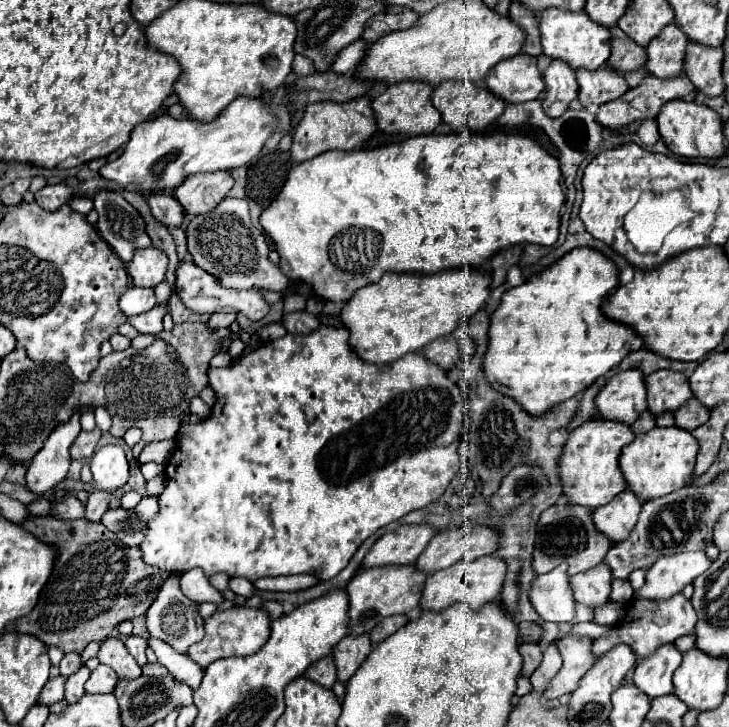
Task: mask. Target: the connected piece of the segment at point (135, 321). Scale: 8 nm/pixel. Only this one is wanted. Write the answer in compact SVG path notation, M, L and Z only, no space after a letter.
M156 304L152 310L138 314L134 318L130 318L128 322L138 328L140 334L158 334L162 332L162 318L168 314L168 304Z

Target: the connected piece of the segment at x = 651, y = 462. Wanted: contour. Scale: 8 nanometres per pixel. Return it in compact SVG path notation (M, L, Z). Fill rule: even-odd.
M654 428L646 434L638 434L620 454L618 464L626 480L626 488L634 492L640 502L648 502L666 496L678 488L690 484L694 472L694 458L698 454L698 440L682 428Z

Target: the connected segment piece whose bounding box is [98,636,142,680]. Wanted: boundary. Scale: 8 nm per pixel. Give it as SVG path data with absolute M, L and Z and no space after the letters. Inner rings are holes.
M110 636L100 644L98 650L98 660L100 664L110 666L118 678L126 678L126 680L134 680L142 674L140 666L136 664L136 660L130 656L130 652L124 646L124 640L118 636Z

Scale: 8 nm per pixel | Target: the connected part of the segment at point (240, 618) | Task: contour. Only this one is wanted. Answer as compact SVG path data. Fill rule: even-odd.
M234 606L226 612L216 612L204 622L206 634L200 642L196 642L190 648L190 658L206 668L210 662L220 660L220 658L230 658L230 656L248 656L252 652L258 652L260 646L266 642L270 634L270 616L262 608L240 608Z

